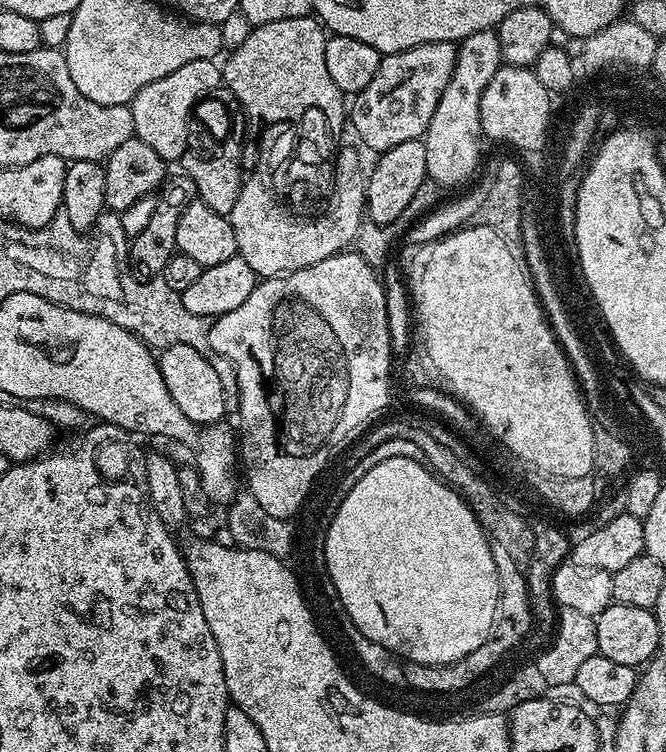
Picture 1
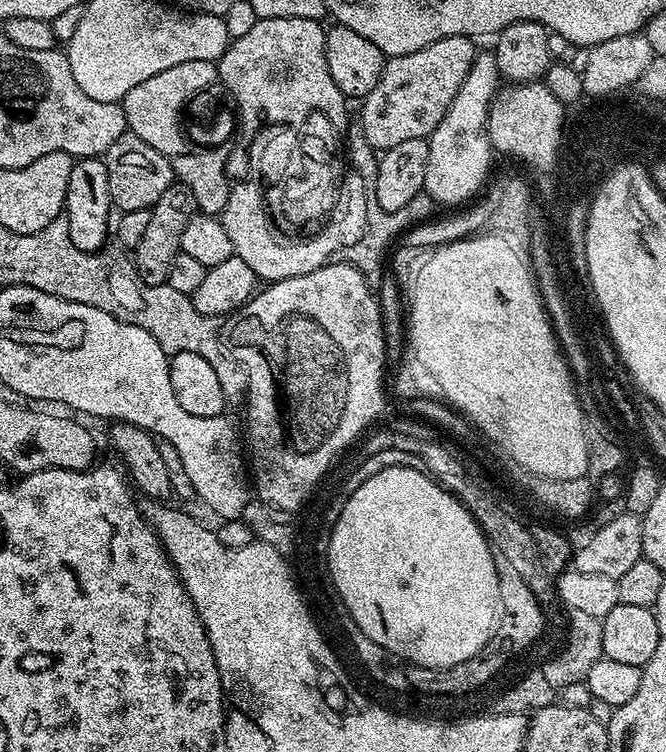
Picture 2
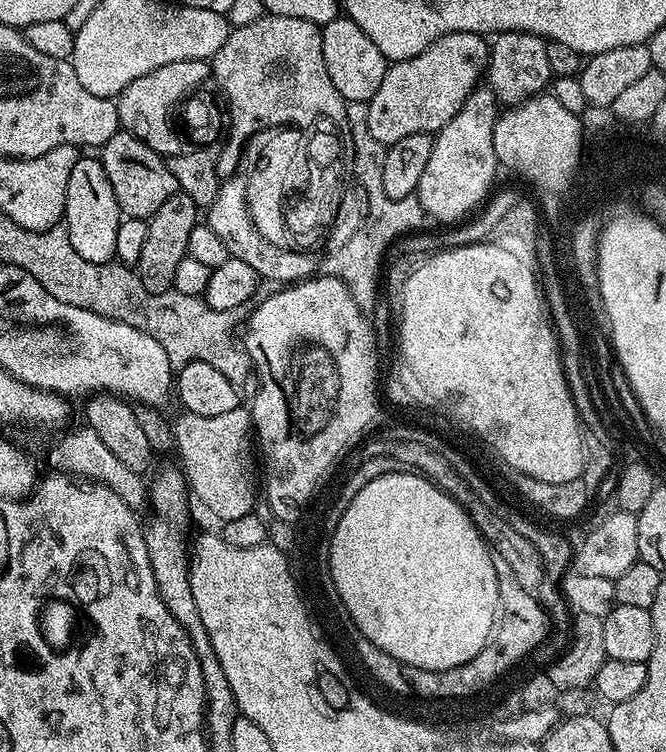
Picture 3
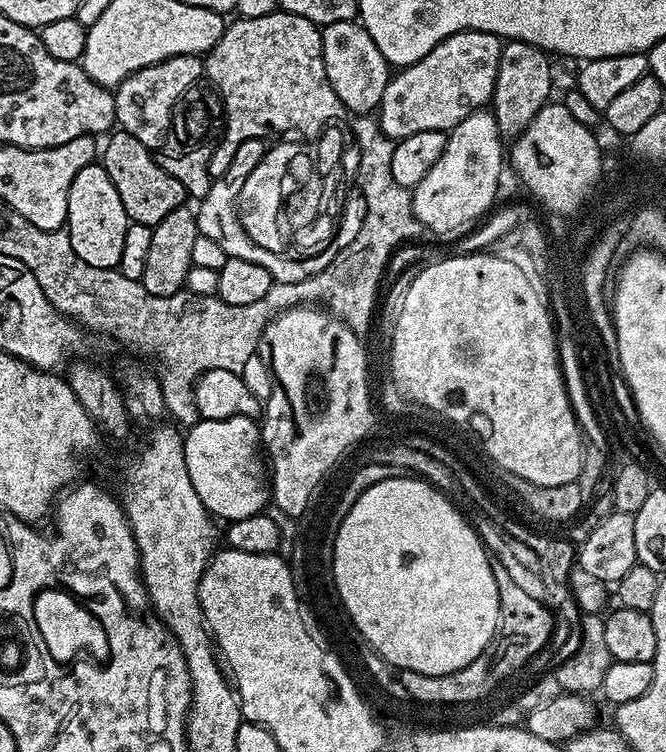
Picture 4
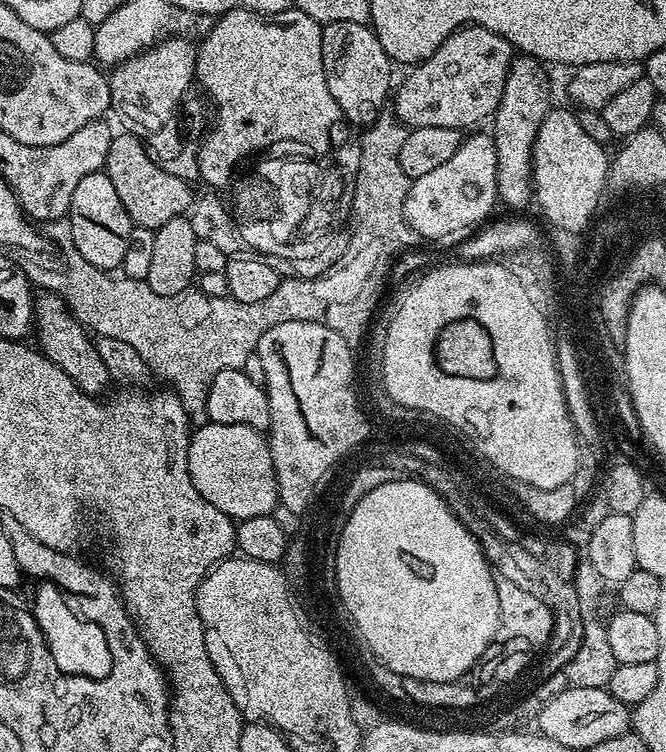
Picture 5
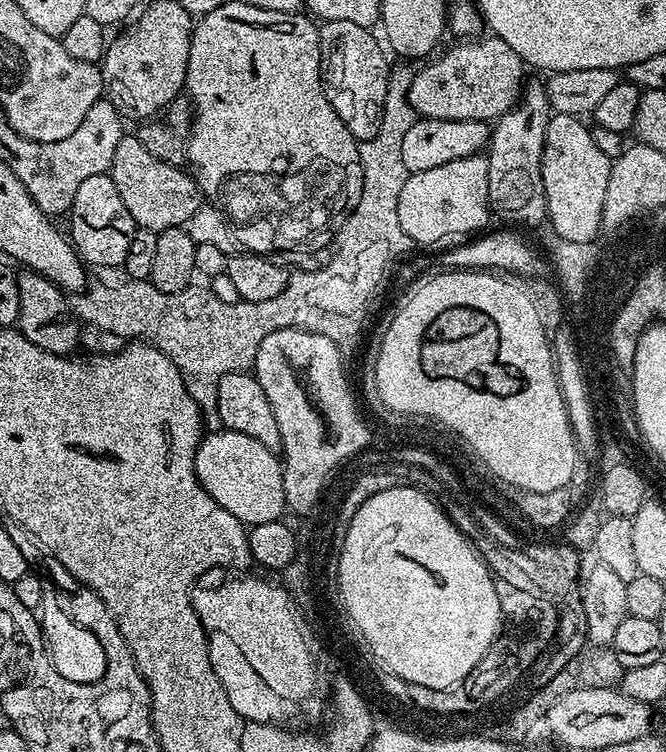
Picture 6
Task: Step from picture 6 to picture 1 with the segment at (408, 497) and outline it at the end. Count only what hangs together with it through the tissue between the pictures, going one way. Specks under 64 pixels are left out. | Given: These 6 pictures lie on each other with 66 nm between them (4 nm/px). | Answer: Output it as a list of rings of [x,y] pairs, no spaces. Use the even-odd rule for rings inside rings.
[[[396,456],[379,462],[365,475],[344,497],[337,512],[329,522],[328,532],[325,534],[325,570],[338,595],[350,614],[351,622],[358,630],[370,638],[371,642],[378,643],[397,658],[414,663],[426,663],[432,665],[444,665],[458,662],[466,658],[472,651],[477,650],[486,642],[493,632],[496,623],[496,607],[500,591],[498,590],[498,570],[494,570],[494,558],[490,554],[488,545],[489,537],[483,526],[476,520],[476,515],[468,509],[468,504],[454,491],[449,488],[439,476],[433,474],[420,460],[412,460],[410,457]]]

